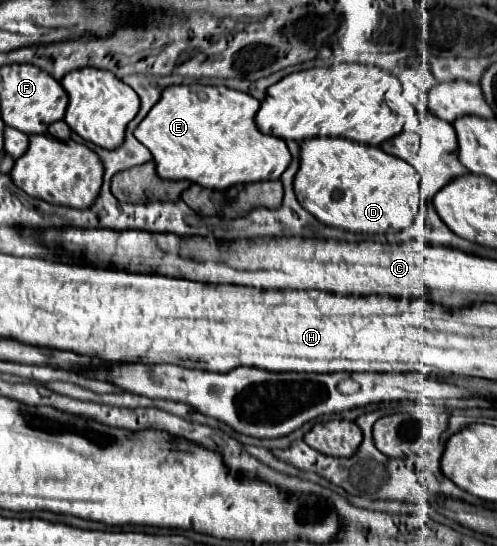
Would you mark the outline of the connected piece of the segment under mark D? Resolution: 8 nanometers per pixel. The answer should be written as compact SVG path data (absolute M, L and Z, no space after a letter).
M314 137L300 143L300 169L294 177L294 191L298 203L326 225L352 233L386 233L390 229L400 231L412 225L420 205L418 181L420 175L410 163L384 153L380 147L354 143L350 139Z

